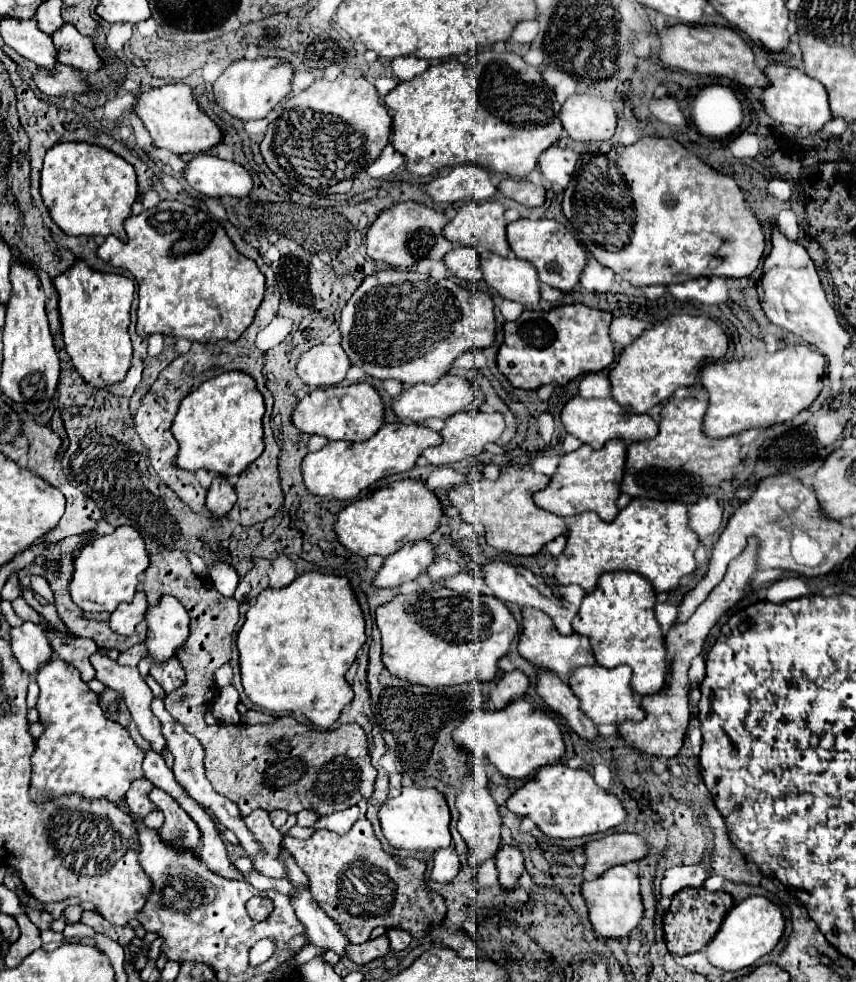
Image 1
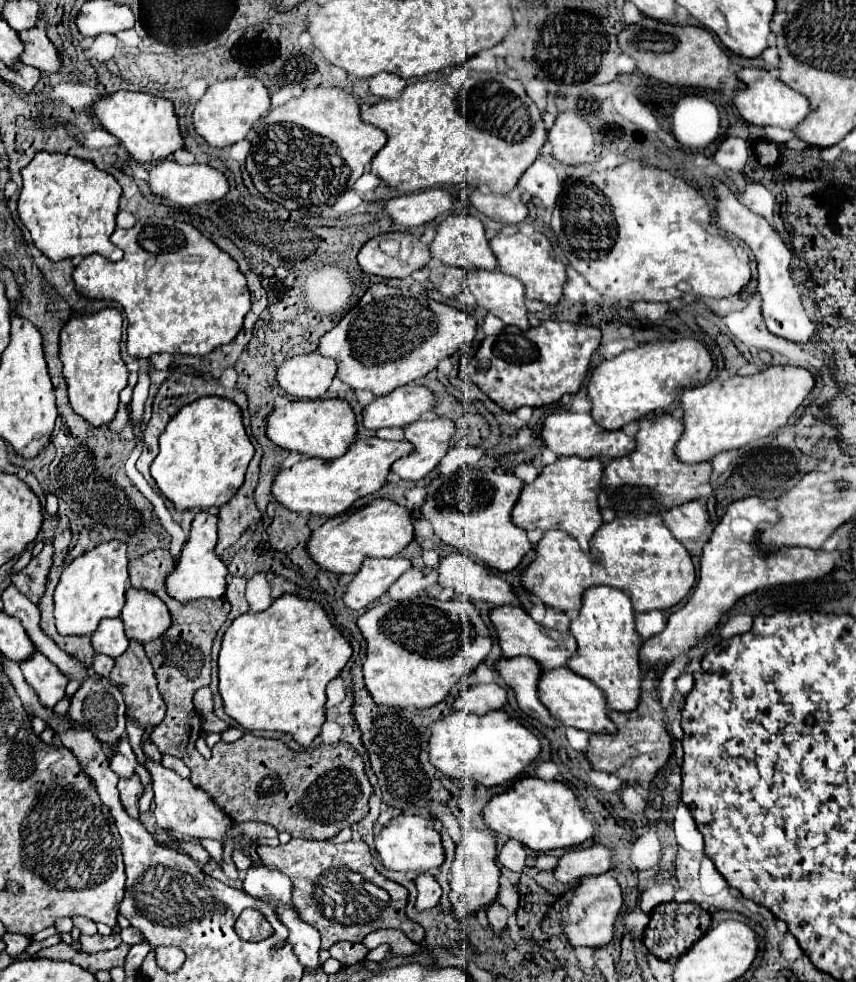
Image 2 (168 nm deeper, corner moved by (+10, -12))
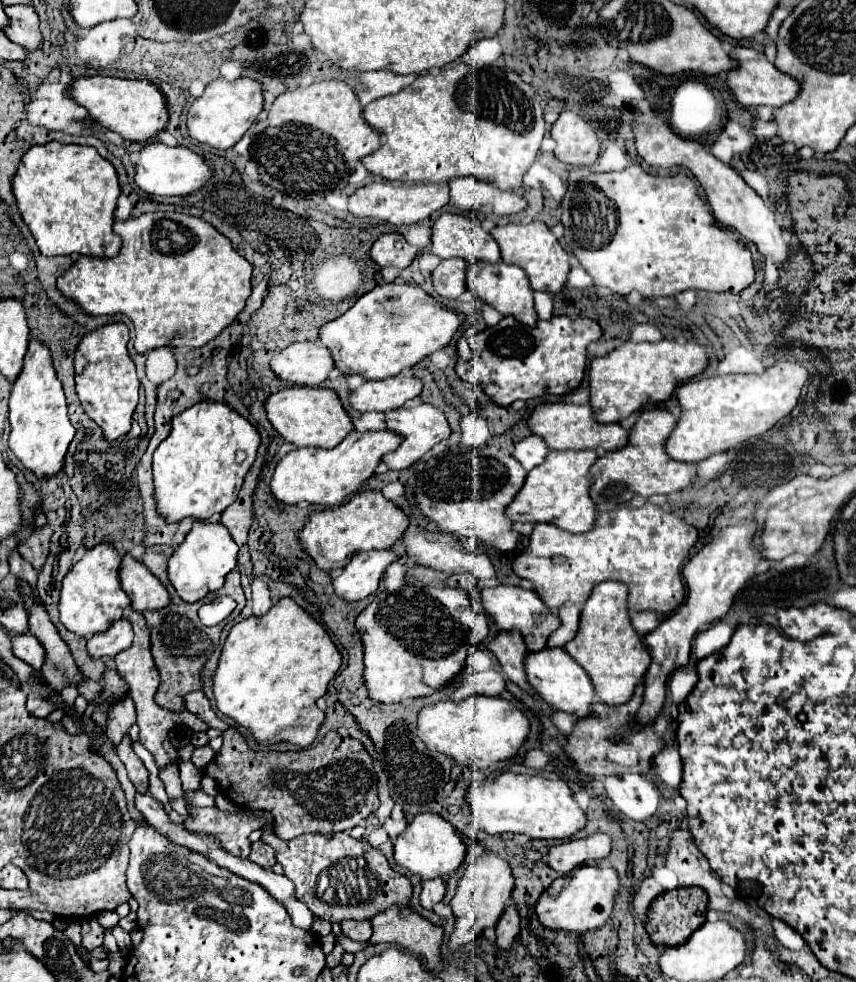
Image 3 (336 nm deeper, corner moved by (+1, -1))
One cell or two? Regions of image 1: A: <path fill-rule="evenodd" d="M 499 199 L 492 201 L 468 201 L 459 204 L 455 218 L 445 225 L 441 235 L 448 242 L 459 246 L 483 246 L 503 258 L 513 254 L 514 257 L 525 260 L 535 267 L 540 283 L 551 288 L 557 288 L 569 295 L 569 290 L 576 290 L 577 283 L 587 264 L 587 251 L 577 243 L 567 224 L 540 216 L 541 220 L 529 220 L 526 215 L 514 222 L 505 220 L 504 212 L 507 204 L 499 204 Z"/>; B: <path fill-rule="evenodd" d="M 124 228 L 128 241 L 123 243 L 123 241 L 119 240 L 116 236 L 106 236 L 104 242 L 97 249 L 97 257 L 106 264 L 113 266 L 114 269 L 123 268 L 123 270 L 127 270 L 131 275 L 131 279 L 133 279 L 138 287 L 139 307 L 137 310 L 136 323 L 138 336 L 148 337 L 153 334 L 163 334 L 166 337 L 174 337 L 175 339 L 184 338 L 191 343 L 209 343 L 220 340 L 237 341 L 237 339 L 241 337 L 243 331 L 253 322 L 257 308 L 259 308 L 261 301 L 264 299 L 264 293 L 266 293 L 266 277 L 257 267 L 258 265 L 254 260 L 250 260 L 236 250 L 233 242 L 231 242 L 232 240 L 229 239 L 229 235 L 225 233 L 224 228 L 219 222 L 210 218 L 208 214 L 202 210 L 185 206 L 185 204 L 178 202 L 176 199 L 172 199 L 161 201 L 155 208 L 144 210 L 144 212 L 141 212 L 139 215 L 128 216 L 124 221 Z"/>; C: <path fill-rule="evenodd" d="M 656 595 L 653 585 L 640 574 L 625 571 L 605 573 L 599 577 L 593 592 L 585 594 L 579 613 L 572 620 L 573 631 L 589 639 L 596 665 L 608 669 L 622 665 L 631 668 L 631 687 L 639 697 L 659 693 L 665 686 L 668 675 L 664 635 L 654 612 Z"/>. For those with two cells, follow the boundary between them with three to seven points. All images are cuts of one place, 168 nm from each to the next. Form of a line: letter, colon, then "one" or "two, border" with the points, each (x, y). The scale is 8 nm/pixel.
A: two, border (507, 222), (505, 236), (511, 253)
B: one
C: one

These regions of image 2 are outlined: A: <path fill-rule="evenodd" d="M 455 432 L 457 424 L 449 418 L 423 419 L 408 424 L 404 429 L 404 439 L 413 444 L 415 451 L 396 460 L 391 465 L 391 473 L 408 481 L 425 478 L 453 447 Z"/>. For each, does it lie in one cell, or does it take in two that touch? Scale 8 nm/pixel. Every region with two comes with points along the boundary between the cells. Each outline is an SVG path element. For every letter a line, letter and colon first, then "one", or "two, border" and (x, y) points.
A: one

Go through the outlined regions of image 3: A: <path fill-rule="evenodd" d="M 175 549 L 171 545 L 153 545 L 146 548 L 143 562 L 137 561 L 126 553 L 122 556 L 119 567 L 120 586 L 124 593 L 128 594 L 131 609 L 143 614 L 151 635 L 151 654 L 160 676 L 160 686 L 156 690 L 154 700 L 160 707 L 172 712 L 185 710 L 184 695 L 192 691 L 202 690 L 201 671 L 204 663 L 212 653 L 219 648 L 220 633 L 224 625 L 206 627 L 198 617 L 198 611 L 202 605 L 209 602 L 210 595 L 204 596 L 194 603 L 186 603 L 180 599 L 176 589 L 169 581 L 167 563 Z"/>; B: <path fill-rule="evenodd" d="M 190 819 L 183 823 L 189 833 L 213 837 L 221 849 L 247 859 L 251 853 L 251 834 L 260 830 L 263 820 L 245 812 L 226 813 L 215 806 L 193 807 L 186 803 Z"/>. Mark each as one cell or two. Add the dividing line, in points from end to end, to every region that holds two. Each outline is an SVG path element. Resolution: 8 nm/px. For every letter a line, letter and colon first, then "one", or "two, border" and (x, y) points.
A: two, border (143, 562), (146, 568), (167, 591), (168, 602), (161, 608), (147, 609), (142, 613)
B: one

